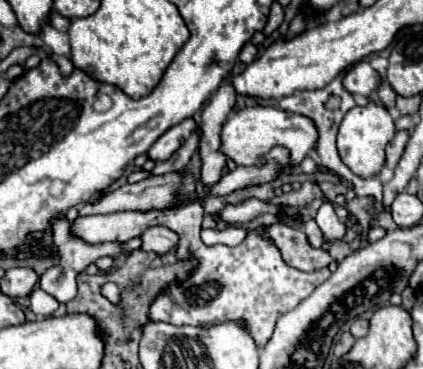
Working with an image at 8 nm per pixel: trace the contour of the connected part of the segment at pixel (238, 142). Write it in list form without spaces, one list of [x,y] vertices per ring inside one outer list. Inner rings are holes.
[[[252,106],[252,108],[242,108],[238,112],[232,112],[228,116],[220,132],[220,150],[228,160],[236,162],[236,166],[254,164],[258,156],[264,156],[274,146],[286,146],[290,148],[294,160],[304,160],[304,156],[314,148],[316,138],[318,132],[314,128],[314,122],[306,120],[306,116],[298,116],[274,106]]]

